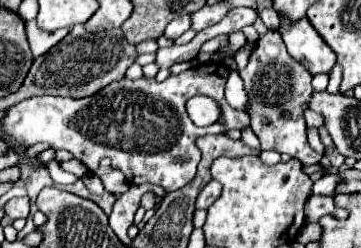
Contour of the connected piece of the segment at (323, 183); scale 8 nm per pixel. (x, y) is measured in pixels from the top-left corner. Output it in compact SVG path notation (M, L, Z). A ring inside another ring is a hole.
M325 174L317 182L313 182L311 194L331 194L335 190L337 182L341 182L341 176L339 174Z

